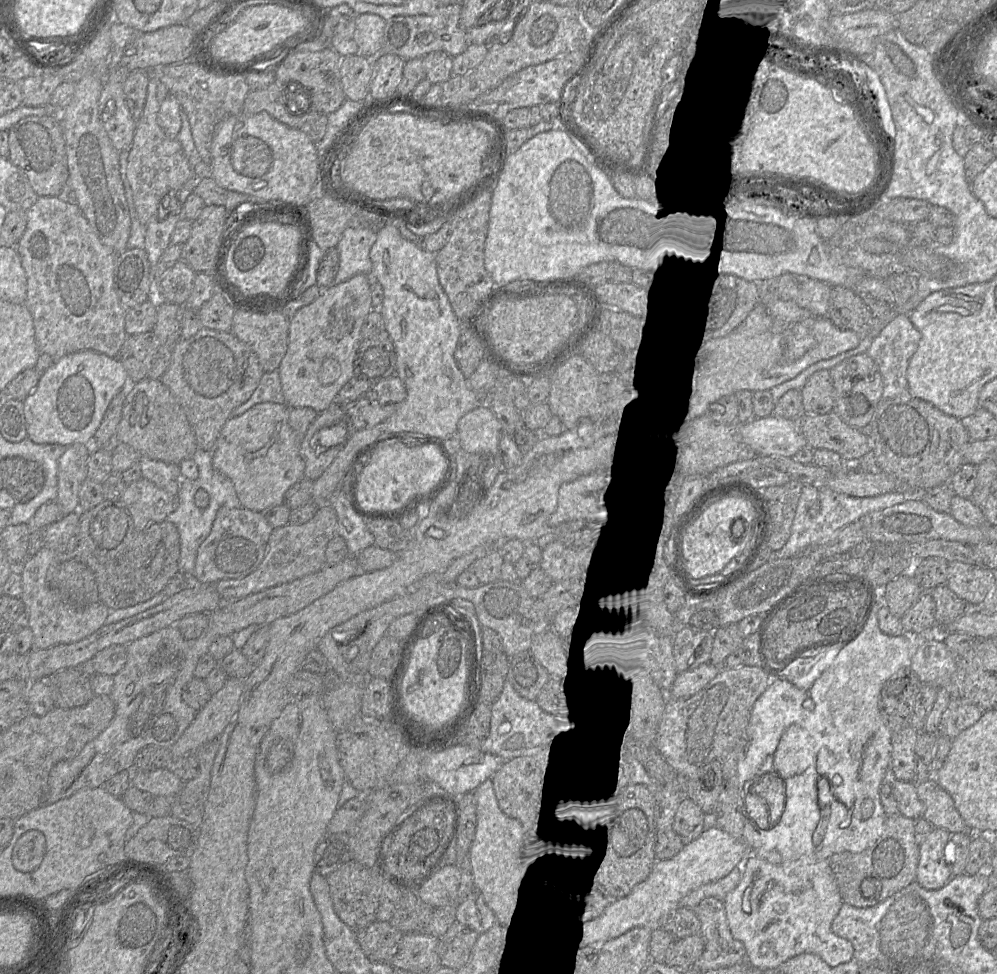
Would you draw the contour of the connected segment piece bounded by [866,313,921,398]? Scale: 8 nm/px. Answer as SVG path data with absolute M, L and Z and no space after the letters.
M900 313L891 319L875 336L866 353L874 360L882 376L882 398L894 398L908 390L907 368L911 357L916 352L921 339L921 333L913 325L909 314Z

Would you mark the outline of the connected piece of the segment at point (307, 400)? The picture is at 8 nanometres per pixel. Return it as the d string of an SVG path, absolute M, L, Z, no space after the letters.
M357 274L338 285L323 288L322 294L316 300L300 308L290 320L288 348L278 368L281 379L282 393L285 398L286 405L290 408L309 407L318 413L322 412L334 403L335 397L340 389L354 376L354 361L362 340L361 328L367 315L373 309L371 299L371 280L372 275Z

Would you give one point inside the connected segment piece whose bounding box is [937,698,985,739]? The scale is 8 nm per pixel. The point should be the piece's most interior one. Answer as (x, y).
(959, 715)

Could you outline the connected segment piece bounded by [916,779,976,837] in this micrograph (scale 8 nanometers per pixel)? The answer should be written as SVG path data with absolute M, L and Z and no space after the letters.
M935 779L916 784L919 799L924 805L923 818L934 828L947 830L949 833L974 833L968 828L957 811L951 796Z

